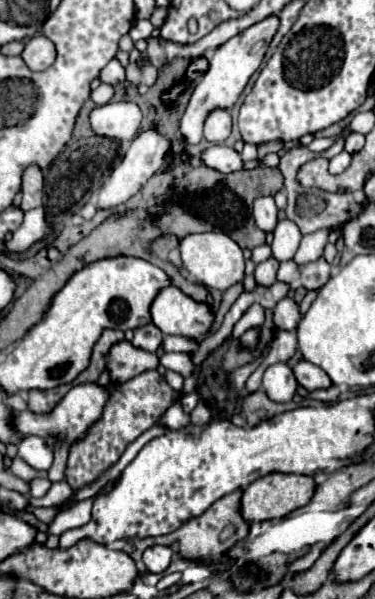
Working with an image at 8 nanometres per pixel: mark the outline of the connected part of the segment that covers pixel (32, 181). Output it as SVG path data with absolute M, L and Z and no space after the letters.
M29 165L23 171L23 201L21 201L21 209L33 209L41 205L41 197L43 197L43 169L39 165Z

